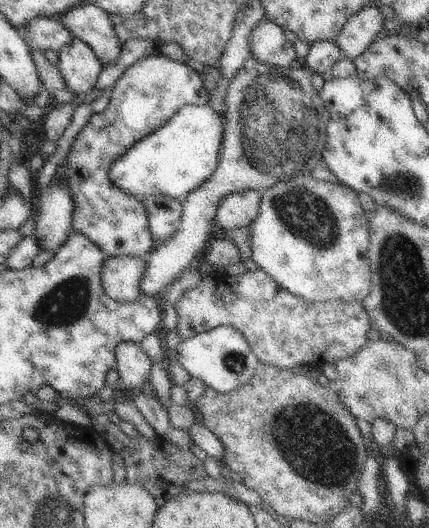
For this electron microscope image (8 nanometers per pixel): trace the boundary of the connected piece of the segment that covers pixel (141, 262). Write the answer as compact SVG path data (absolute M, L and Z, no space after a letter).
M147 257L106 258L101 271L104 293L118 303L136 301L146 273Z

